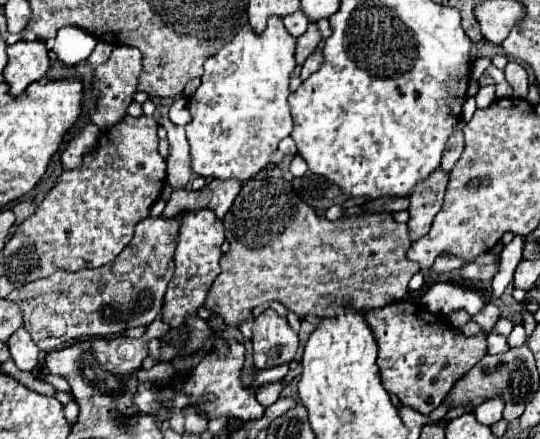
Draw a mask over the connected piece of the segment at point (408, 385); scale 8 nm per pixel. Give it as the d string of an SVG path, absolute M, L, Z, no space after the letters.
M395 301L387 307L365 313L365 321L373 331L379 347L377 367L387 393L395 393L401 405L429 415L441 405L449 389L487 353L487 337L457 335L445 321L413 301Z

